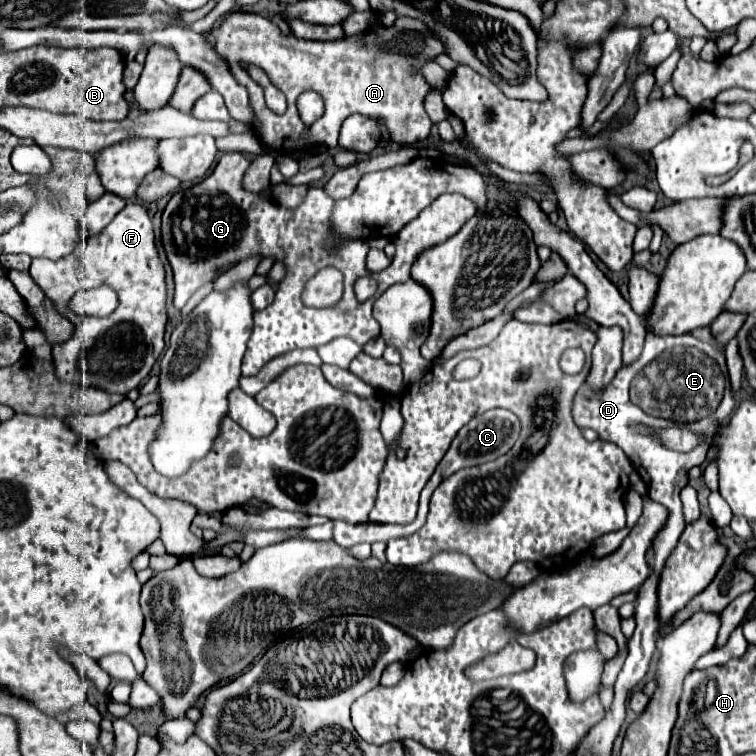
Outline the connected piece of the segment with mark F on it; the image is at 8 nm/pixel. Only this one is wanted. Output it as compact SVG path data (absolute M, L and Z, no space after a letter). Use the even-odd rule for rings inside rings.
M128 201L106 229L80 243L72 255L58 261L46 257L32 259L30 275L72 323L74 311L70 309L70 301L78 291L108 285L118 293L118 307L114 313L108 317L80 315L80 323L74 323L74 335L54 345L52 357L62 381L80 387L100 387L120 395L136 389L152 371L152 365L164 349L164 327L168 321L164 265L154 245L152 221L146 207L138 201Z

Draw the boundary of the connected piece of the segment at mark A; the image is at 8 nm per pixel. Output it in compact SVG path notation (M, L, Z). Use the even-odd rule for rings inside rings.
M236 11L230 13L218 27L216 47L228 59L234 77L250 93L254 111L258 113L258 139L282 155L306 149L306 143L298 139L304 123L296 111L296 97L306 89L322 93L326 103L324 117L318 119L308 131L314 145L322 141L330 149L336 147L342 121L354 113L382 123L390 139L400 145L412 145L430 135L432 121L424 109L424 99L432 91L432 85L424 79L422 67L434 61L438 53L446 53L446 45L426 23L418 19L398 17L390 27L370 27L364 33L346 35L336 41L306 41L280 33L270 19L258 13ZM240 63L252 63L266 71L270 81L286 95L286 113L278 115L266 107L262 87Z

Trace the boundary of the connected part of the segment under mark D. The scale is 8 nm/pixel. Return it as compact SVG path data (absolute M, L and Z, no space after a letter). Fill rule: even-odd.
M652 329L648 331L646 335L646 341L644 341L644 349L640 353L640 357L630 363L630 365L622 365L618 369L618 373L614 375L614 379L602 387L602 389L592 389L588 383L584 383L576 397L574 397L574 407L572 407L572 415L574 415L574 423L578 427L590 427L594 429L602 441L612 441L616 443L628 457L630 461L634 463L636 471L642 475L642 479L646 481L648 485L648 495L652 501L656 503L662 503L668 511L670 511L670 521L666 523L666 529L662 529L662 535L658 535L654 539L654 549L650 549L650 565L654 565L654 569L662 571L664 563L666 563L666 557L672 553L676 541L680 539L686 523L684 523L684 517L682 517L682 501L680 501L680 491L682 487L688 485L688 471L694 467L694 465L702 465L706 461L706 455L708 455L708 449L710 449L710 443L712 443L712 437L716 435L720 423L732 413L734 409L734 397L732 397L732 391L730 391L730 383L728 383L728 377L726 377L726 387L724 387L724 397L718 405L718 409L714 411L714 415L710 417L704 417L702 421L696 421L696 423L688 423L686 429L698 433L702 437L702 441L688 453L678 453L678 451L670 451L666 445L660 443L660 439L654 439L654 437L648 437L648 435L642 435L634 429L634 425L646 425L654 431L660 431L660 421L658 417L646 417L646 413L642 413L642 409L638 409L636 405L630 405L630 399L628 399L628 387L632 379L636 376L636 373L640 372L645 366L646 361L652 361L654 357L658 357L658 353L664 353L666 349L674 347L678 337L674 335L656 335Z

